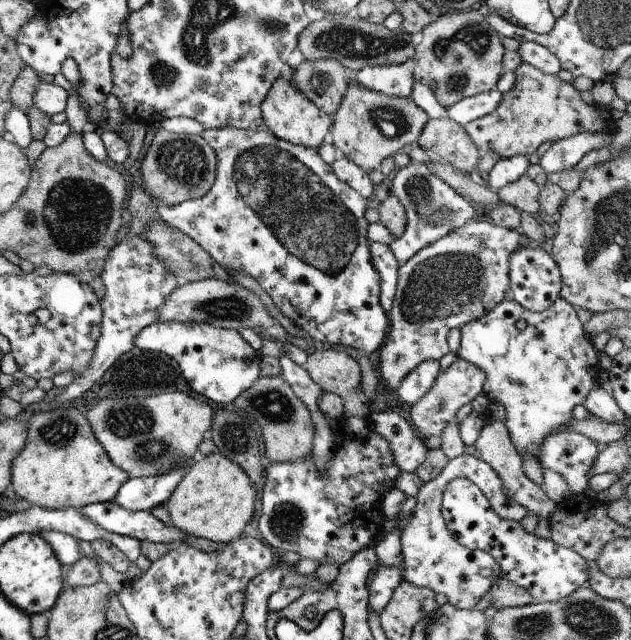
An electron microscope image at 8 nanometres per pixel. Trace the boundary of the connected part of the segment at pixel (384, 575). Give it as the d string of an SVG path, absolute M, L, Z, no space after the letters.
M377 566L368 584L368 609L381 615L397 586L403 581L401 567Z

